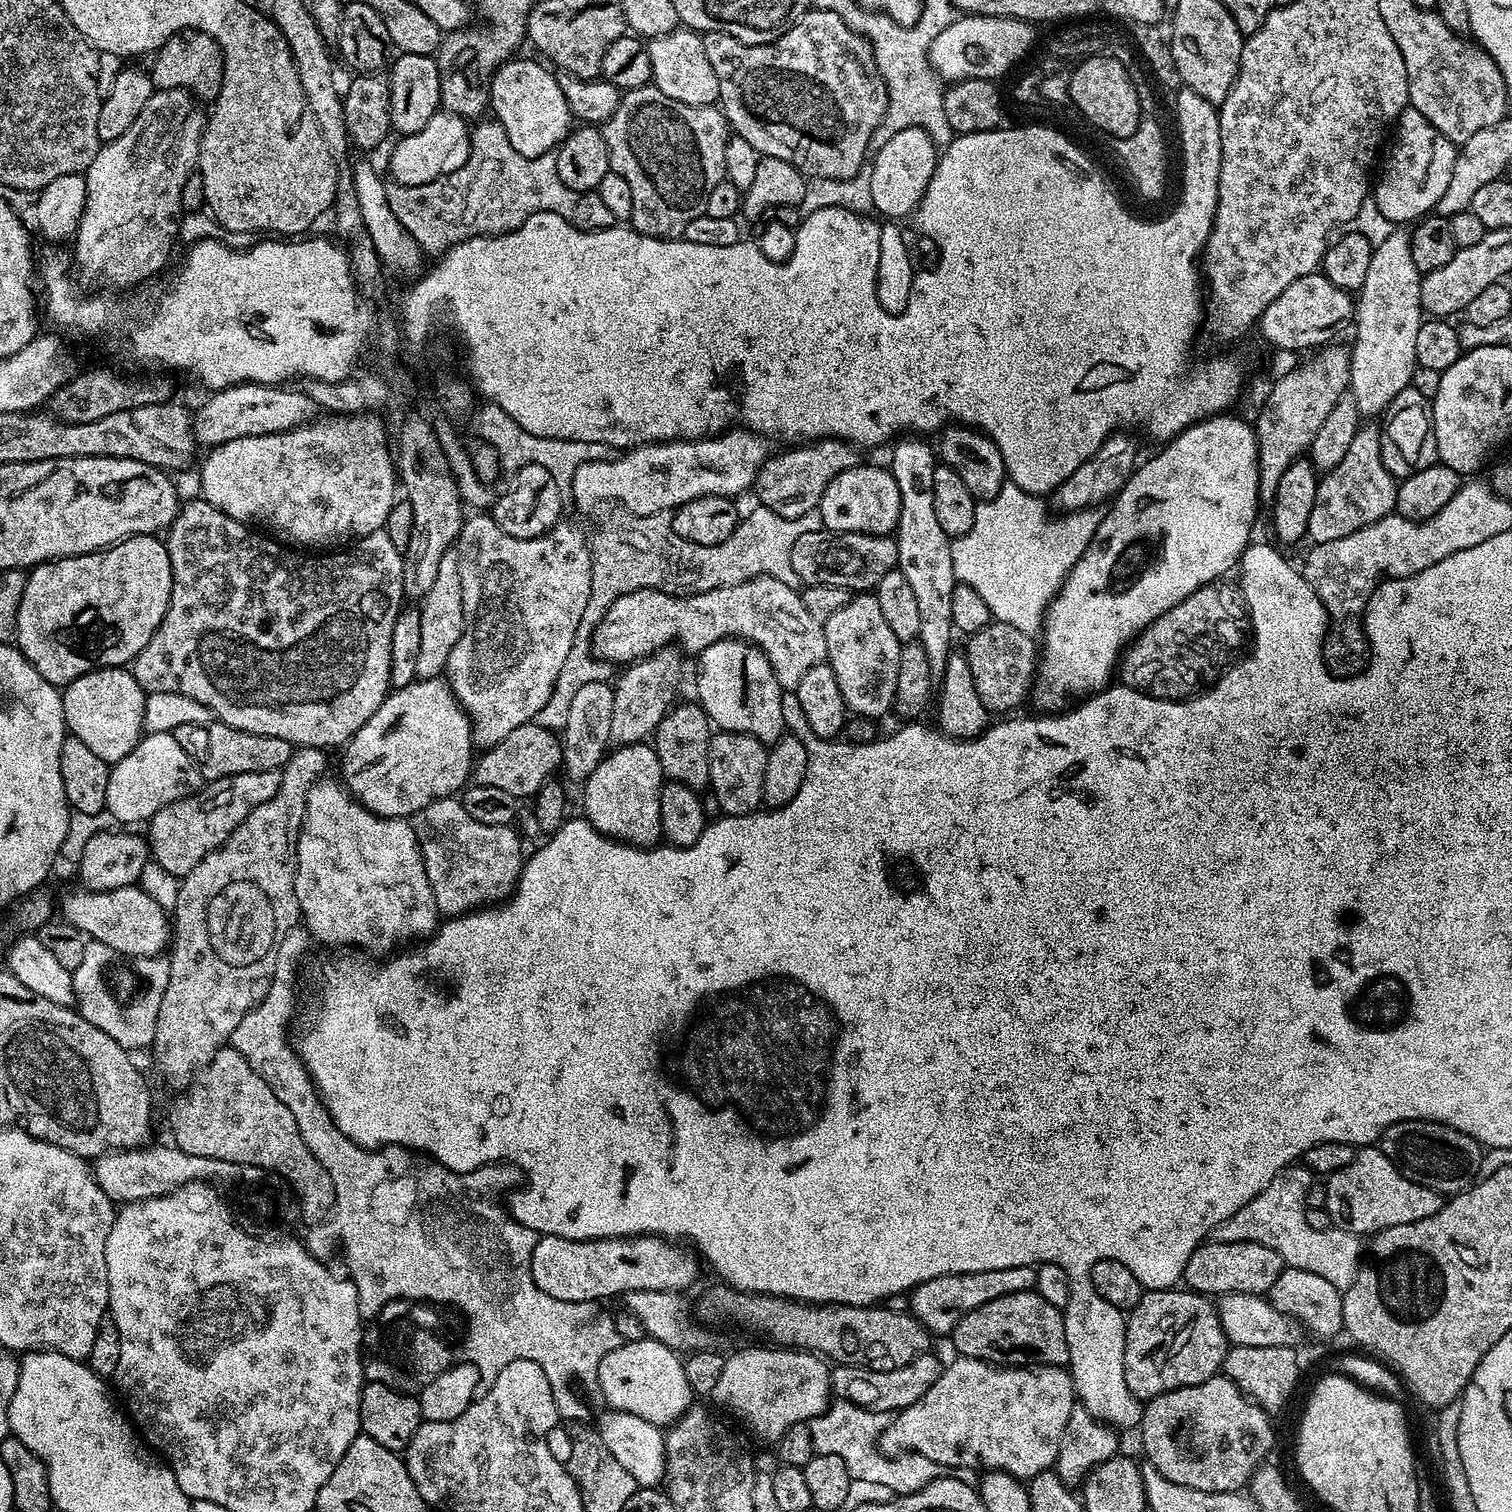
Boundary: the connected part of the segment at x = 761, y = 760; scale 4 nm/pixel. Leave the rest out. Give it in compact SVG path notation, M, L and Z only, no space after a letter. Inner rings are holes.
M713 731L710 754L710 795L718 798L726 816L745 816L764 804L769 749L758 738L741 732Z

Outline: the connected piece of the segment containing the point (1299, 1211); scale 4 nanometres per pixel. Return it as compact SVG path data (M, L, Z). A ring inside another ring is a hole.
M1289 1166L1282 1169L1272 1179L1270 1186L1266 1186L1266 1190L1262 1190L1257 1196L1250 1198L1250 1202L1246 1202L1246 1206L1242 1206L1242 1210L1230 1214L1230 1218L1226 1218L1226 1222L1219 1224L1210 1234L1211 1239L1221 1240L1227 1244L1230 1242L1254 1242L1262 1246L1270 1246L1270 1250L1274 1250L1274 1254L1282 1257L1287 1267L1310 1270L1310 1274L1319 1274L1321 1278L1326 1278L1326 1282L1330 1282L1330 1286L1341 1290L1350 1287L1356 1278L1356 1271L1362 1263L1361 1237L1335 1226L1330 1230L1313 1230L1306 1223L1306 1210L1309 1207L1306 1202L1306 1194L1312 1183L1314 1183L1314 1174L1307 1166Z

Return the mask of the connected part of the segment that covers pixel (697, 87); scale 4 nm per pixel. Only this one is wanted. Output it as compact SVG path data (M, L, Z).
M677 30L670 34L664 34L658 38L647 41L650 54L650 66L652 67L652 84L666 98L674 98L674 102L686 102L686 106L701 108L707 104L715 105L720 99L720 87L718 86L718 74L714 74L714 66L710 66L706 59L706 46L701 33L691 30Z

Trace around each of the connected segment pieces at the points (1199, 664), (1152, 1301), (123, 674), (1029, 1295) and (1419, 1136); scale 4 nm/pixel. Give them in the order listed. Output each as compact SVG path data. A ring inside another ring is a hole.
M1221 578L1212 584L1204 584L1194 590L1194 594L1178 602L1178 606L1166 610L1166 614L1145 626L1144 631L1124 649L1119 661L1118 676L1119 679L1120 676L1124 679L1121 680L1123 687L1133 688L1159 700L1187 700L1195 697L1205 686L1215 684L1229 665L1245 651L1250 636L1248 608L1244 605L1240 585L1236 582L1227 584L1228 582Z
M1148 1290L1127 1313L1128 1325L1122 1328L1126 1338L1126 1386L1140 1401L1153 1400L1158 1394L1178 1390L1182 1386L1194 1386L1206 1382L1224 1367L1226 1341L1215 1303L1203 1294L1183 1290Z
M127 667L95 668L70 682L62 695L67 731L79 738L93 754L98 754L98 758L111 766L134 750L144 732L146 694Z
M1013 1290L1010 1294L1002 1294L1002 1298L994 1298L992 1302L986 1302L984 1306L978 1306L976 1310L970 1310L970 1314L963 1316L954 1326L950 1343L957 1349L959 1355L986 1360L997 1366L1005 1363L1004 1356L1016 1356L1015 1363L1020 1366L1039 1366L1041 1364L1056 1364L1056 1344L1058 1348L1058 1336L1056 1340L1056 1316L1058 1310L1051 1302L1046 1302L1035 1290L1020 1292Z
M1433 1120L1394 1122L1394 1126L1380 1135L1378 1147L1406 1178L1441 1194L1468 1191L1481 1175L1480 1163L1486 1155L1482 1145L1470 1134Z

